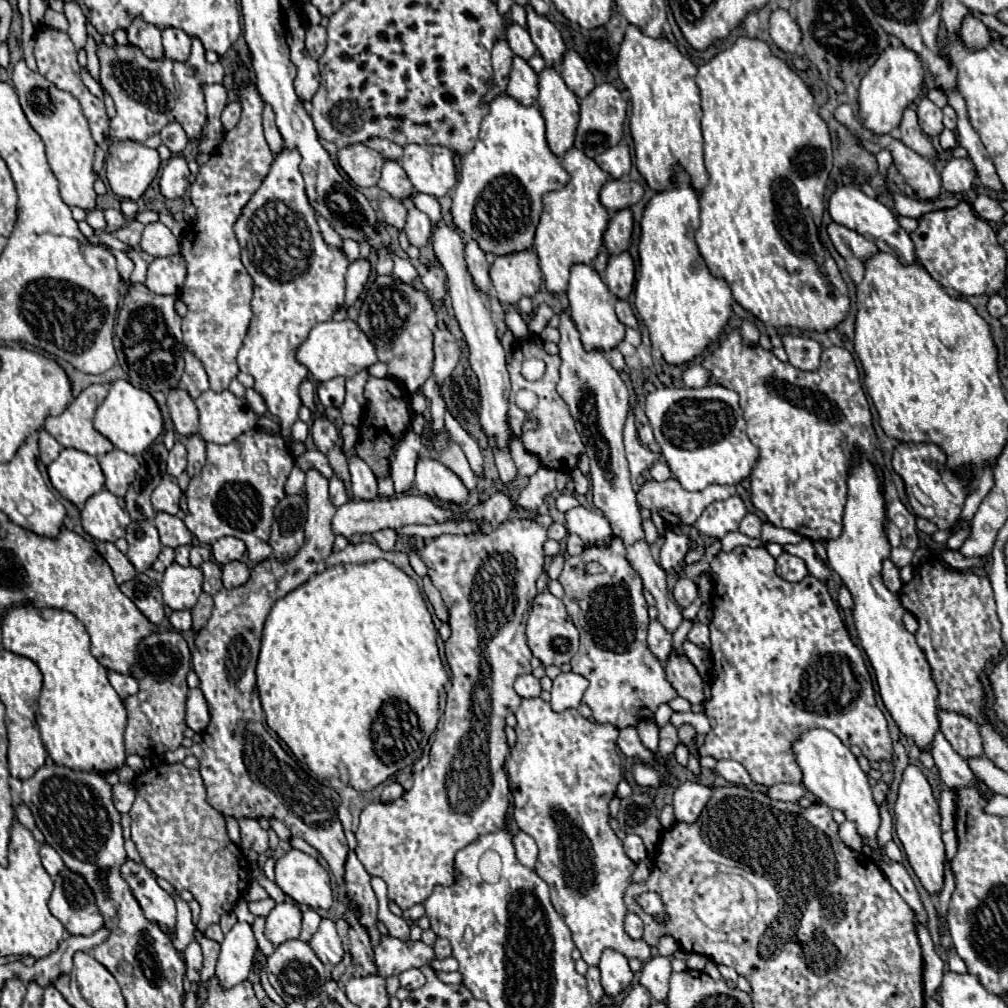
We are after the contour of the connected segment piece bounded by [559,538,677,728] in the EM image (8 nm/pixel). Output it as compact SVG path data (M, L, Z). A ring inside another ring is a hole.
M619 538L607 548L589 546L579 556L569 556L559 582L565 590L563 604L581 634L581 646L571 658L571 668L575 674L589 680L583 704L591 708L595 722L607 722L617 728L637 726L641 720L653 718L661 704L677 698L677 692L665 680L663 664L647 648L649 616L643 584L627 564L625 548ZM587 562L599 562L605 570L587 576L583 574Z

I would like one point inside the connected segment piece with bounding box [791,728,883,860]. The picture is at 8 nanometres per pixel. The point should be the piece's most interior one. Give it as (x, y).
(830, 771)

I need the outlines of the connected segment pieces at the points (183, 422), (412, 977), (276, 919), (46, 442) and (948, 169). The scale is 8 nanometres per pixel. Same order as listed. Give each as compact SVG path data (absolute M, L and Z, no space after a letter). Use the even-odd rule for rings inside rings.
M181 388L171 390L167 394L167 406L169 406L171 418L179 436L189 438L189 436L199 434L199 414L193 400L189 398L185 390Z
M401 972L399 974L399 982L401 982L403 988L415 990L415 988L421 988L425 984L425 978L423 978L423 974L407 974L407 972Z
M283 902L269 912L265 924L265 936L273 946L299 938L299 932L301 932L301 910L297 904Z
M41 430L41 434L39 434L39 452L41 452L41 462L47 466L47 464L51 464L57 456L59 456L59 452L63 450L63 446L53 438L53 436L49 436L45 430Z
M951 158L941 172L943 188L951 194L967 192L973 184L973 178L975 178L975 168L971 160L961 160L961 158Z

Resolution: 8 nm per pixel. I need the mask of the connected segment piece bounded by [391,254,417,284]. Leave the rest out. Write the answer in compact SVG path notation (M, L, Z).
M391 254L391 256L393 256L393 262L395 262L393 274L395 274L395 276L397 276L401 282L411 284L411 282L413 282L413 278L417 278L417 272L415 272L413 264L411 264L409 260L403 260L403 258L395 256L395 254Z

